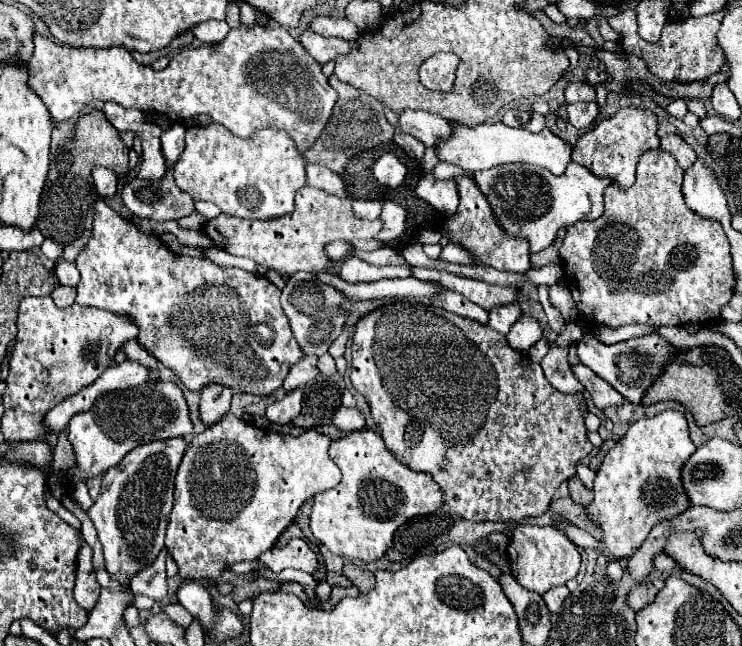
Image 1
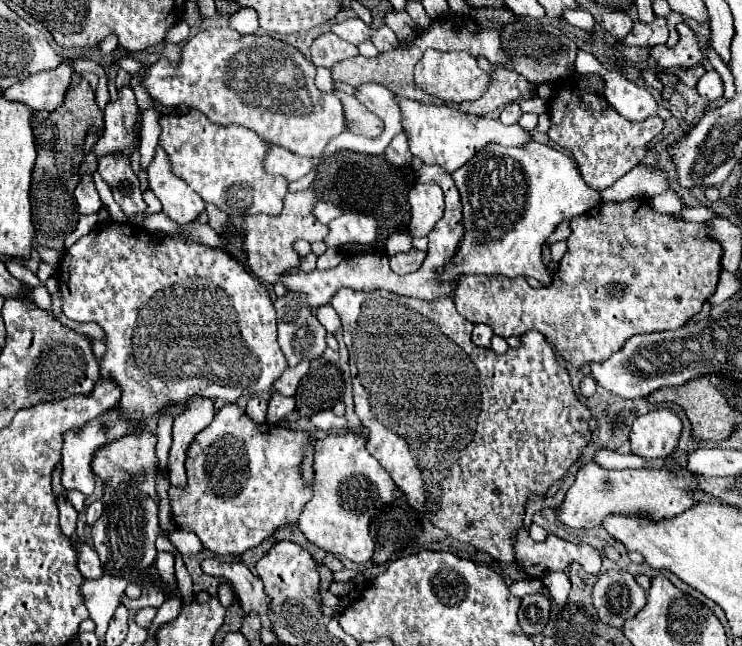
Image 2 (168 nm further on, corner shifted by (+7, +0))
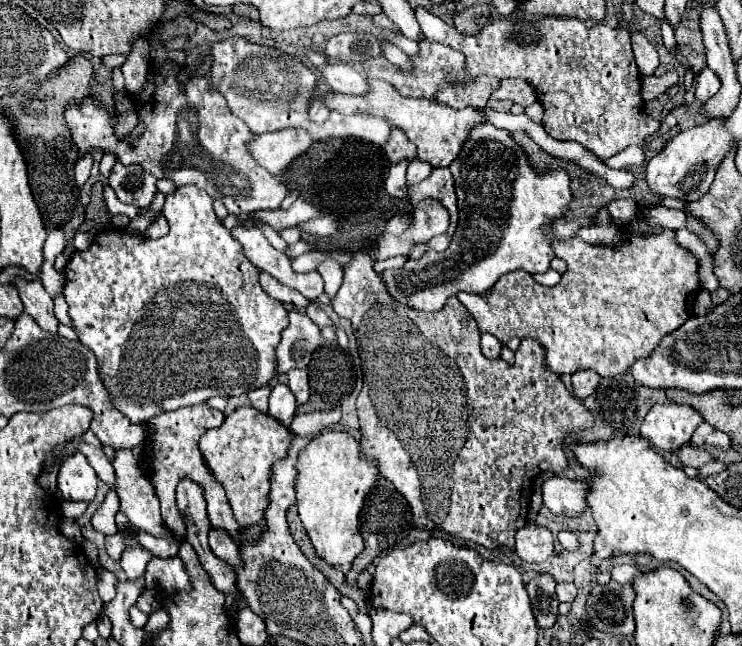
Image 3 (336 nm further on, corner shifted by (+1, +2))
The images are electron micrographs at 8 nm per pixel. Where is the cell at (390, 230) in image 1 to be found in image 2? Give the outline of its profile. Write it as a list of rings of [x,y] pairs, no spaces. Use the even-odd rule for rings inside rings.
[[[343,212],[329,224],[329,234],[325,236],[325,244],[329,248],[337,248],[349,242],[357,244],[371,244],[377,236],[377,222],[373,216]]]

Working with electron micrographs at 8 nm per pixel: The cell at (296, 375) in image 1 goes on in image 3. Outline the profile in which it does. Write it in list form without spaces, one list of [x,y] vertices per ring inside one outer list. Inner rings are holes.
[[[291,370],[287,372],[289,378],[289,388],[297,398],[297,404],[305,404],[309,400],[309,380],[307,380],[307,370]]]

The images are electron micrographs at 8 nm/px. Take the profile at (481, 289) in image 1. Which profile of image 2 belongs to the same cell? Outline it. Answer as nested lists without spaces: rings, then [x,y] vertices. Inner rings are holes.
[[[631,198],[619,204],[601,202],[587,214],[575,216],[571,228],[569,252],[559,262],[551,286],[533,288],[524,276],[463,276],[455,284],[453,294],[457,312],[473,324],[491,326],[493,334],[503,338],[521,336],[535,328],[555,346],[563,360],[581,370],[591,362],[605,362],[611,354],[621,350],[631,336],[681,328],[701,310],[717,288],[721,246],[707,236],[707,228],[703,224],[675,220],[669,214],[657,214],[643,198]]]

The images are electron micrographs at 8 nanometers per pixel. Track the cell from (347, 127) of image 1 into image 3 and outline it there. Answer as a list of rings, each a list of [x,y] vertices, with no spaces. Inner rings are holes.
[[[391,126],[391,134],[389,134],[389,140],[383,144],[383,150],[391,162],[399,158],[409,158],[409,160],[415,158],[415,146],[409,142],[405,132],[395,126]]]

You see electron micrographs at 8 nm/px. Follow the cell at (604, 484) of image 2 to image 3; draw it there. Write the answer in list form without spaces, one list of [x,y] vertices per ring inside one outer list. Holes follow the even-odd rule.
[[[561,476],[547,478],[541,486],[543,504],[559,516],[581,518],[585,510],[589,510],[587,494],[591,490],[591,482],[587,480],[569,480]]]

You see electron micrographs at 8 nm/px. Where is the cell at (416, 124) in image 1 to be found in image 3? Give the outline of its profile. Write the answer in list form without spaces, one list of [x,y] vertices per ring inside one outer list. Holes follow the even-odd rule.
[[[331,62],[323,68],[319,68],[321,74],[327,78],[327,82],[341,94],[355,94],[355,96],[365,96],[369,90],[367,80],[355,72],[349,64],[337,64]]]

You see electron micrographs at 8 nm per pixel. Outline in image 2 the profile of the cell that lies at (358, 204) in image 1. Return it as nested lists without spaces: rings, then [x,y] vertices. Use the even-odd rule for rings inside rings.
[[[315,202],[313,206],[313,216],[321,222],[321,224],[329,224],[331,220],[335,220],[337,216],[341,214],[341,210],[333,204],[327,204],[327,202]]]

